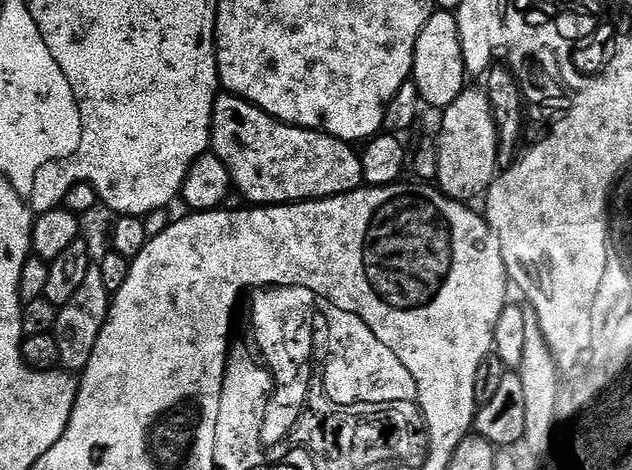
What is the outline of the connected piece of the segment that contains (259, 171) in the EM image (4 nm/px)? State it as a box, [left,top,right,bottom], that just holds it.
[211,94,364,206]

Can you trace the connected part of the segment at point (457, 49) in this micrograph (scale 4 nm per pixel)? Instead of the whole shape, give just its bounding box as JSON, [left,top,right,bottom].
[410,10,466,110]

